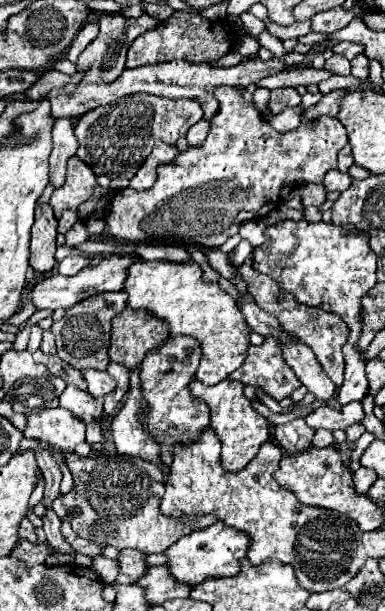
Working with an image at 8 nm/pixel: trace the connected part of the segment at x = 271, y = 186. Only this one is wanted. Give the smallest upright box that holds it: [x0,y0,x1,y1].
[107,86,347,248]

